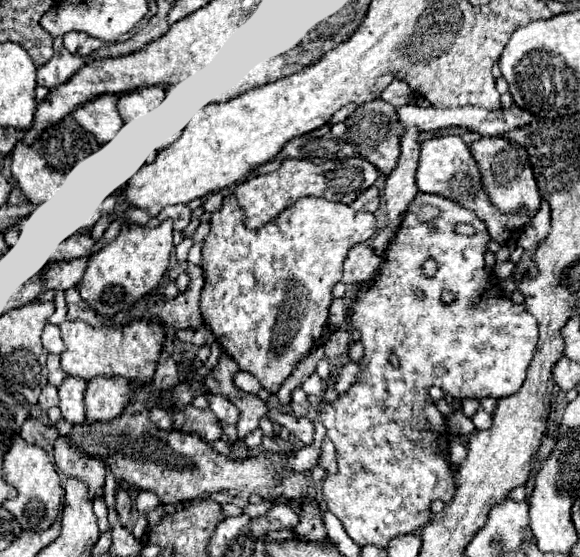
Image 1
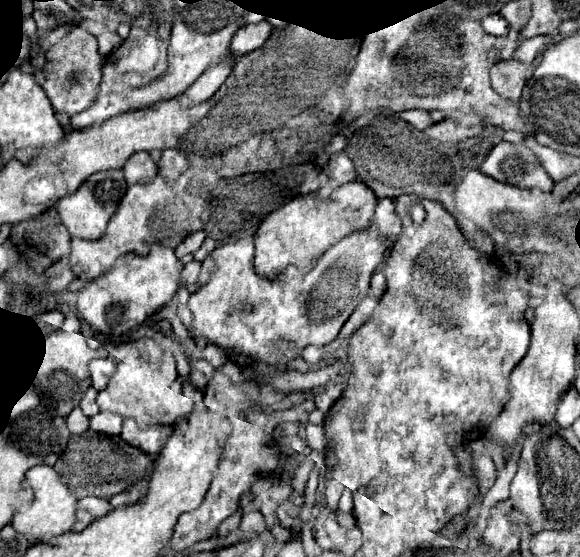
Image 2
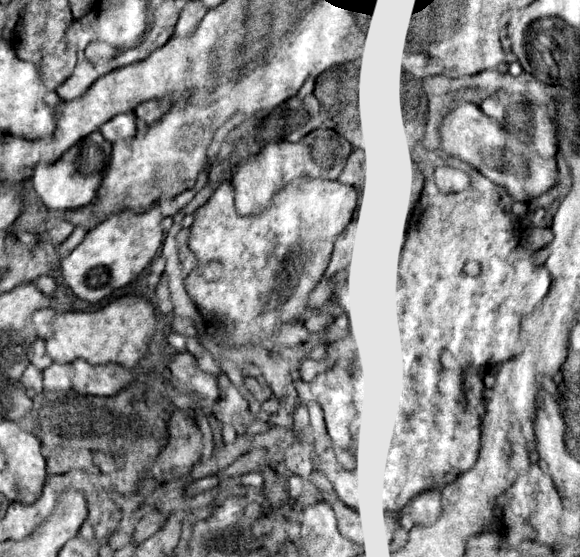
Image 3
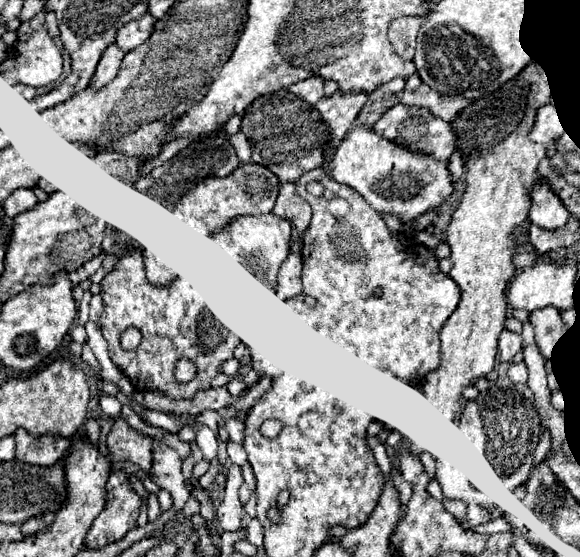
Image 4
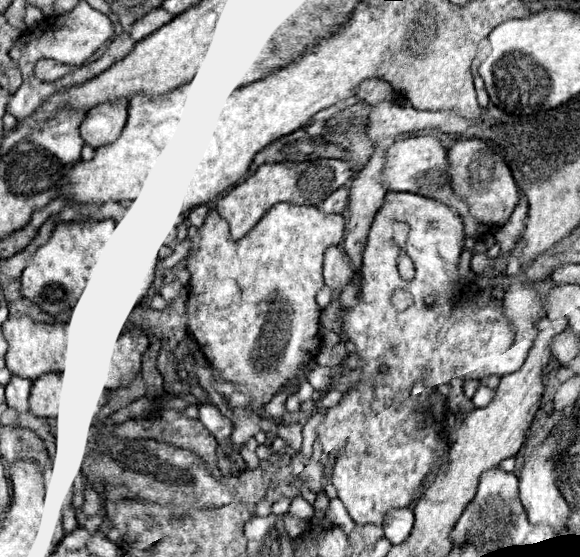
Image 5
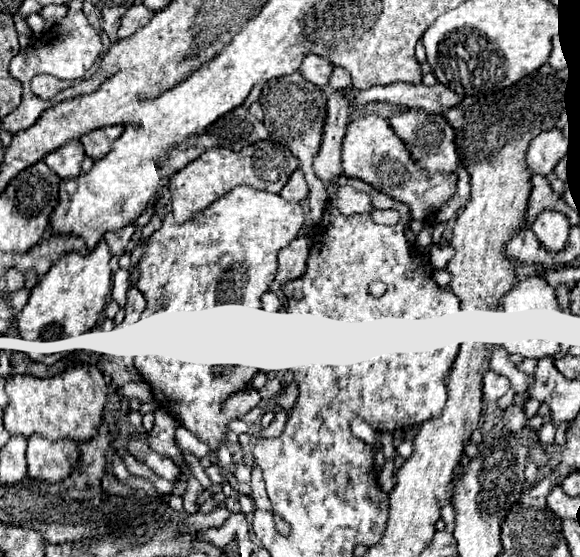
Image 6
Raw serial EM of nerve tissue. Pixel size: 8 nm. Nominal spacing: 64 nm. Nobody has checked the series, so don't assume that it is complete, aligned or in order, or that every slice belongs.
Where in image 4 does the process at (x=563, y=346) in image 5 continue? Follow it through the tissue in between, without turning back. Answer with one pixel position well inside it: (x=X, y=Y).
(x=509, y=343)

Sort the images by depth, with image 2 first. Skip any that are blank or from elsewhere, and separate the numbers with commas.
2, 4, 3, 6, 1, 5

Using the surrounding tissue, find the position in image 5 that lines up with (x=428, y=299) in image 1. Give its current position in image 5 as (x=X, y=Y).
(x=411, y=303)

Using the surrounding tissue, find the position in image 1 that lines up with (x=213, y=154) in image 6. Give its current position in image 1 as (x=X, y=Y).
(x=285, y=167)

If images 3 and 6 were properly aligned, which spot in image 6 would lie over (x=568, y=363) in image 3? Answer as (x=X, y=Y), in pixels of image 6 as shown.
(x=488, y=415)

